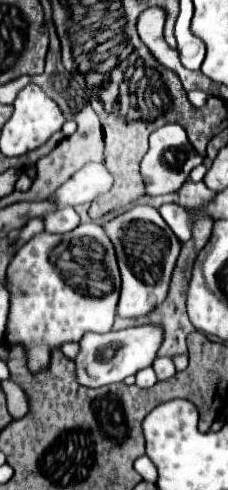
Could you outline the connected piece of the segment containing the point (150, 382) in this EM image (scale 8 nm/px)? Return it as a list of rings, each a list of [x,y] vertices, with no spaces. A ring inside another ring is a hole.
[[[146,367],[146,369],[142,369],[142,371],[136,373],[136,385],[138,385],[138,387],[150,389],[150,387],[154,387],[156,383],[158,383],[158,377],[156,377],[156,373],[154,373],[152,367]]]

